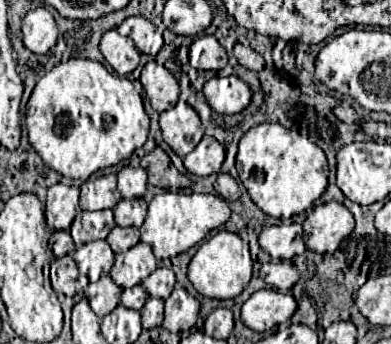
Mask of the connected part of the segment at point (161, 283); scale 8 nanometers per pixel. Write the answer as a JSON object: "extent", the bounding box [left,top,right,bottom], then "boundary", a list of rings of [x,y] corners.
{"extent":[142,267,174,299],"boundary":[[[158,267],[154,273],[150,273],[148,279],[142,281],[142,287],[148,291],[150,297],[158,297],[158,299],[166,299],[172,289],[174,289],[174,271],[166,269],[166,267]]]}

